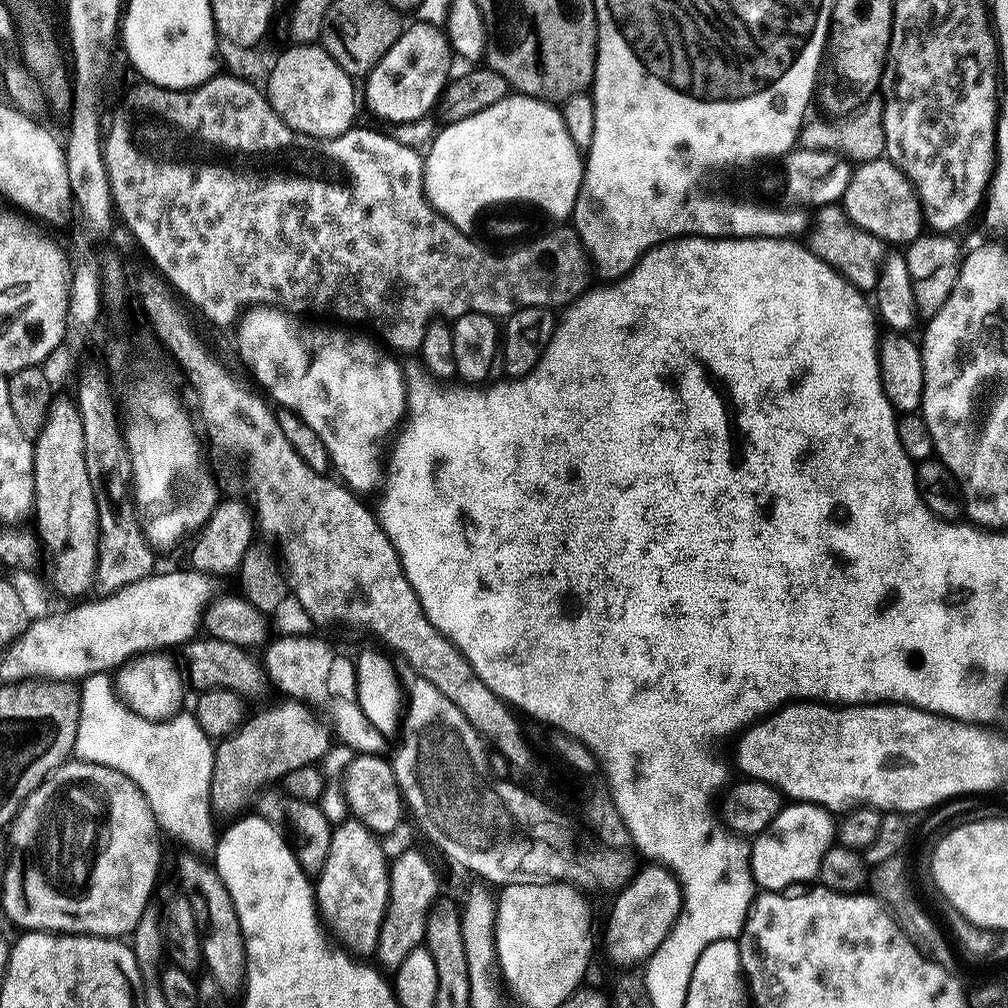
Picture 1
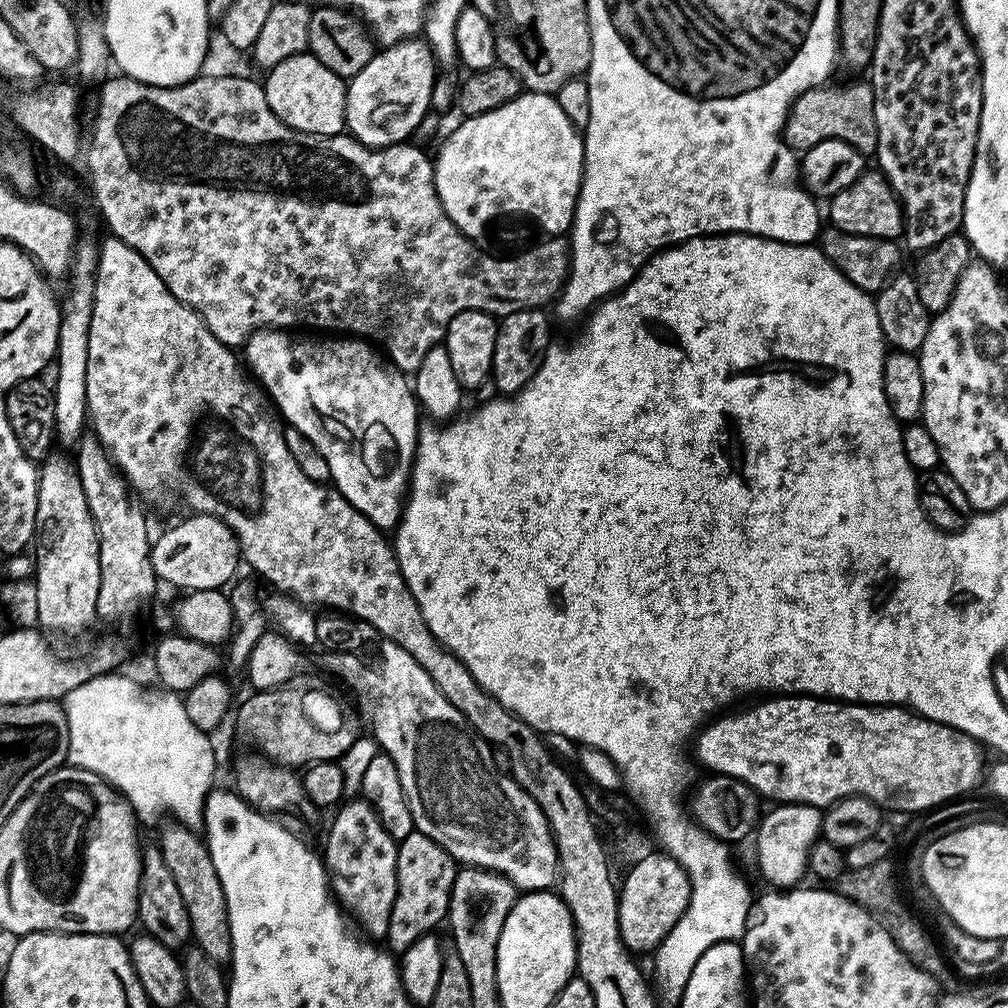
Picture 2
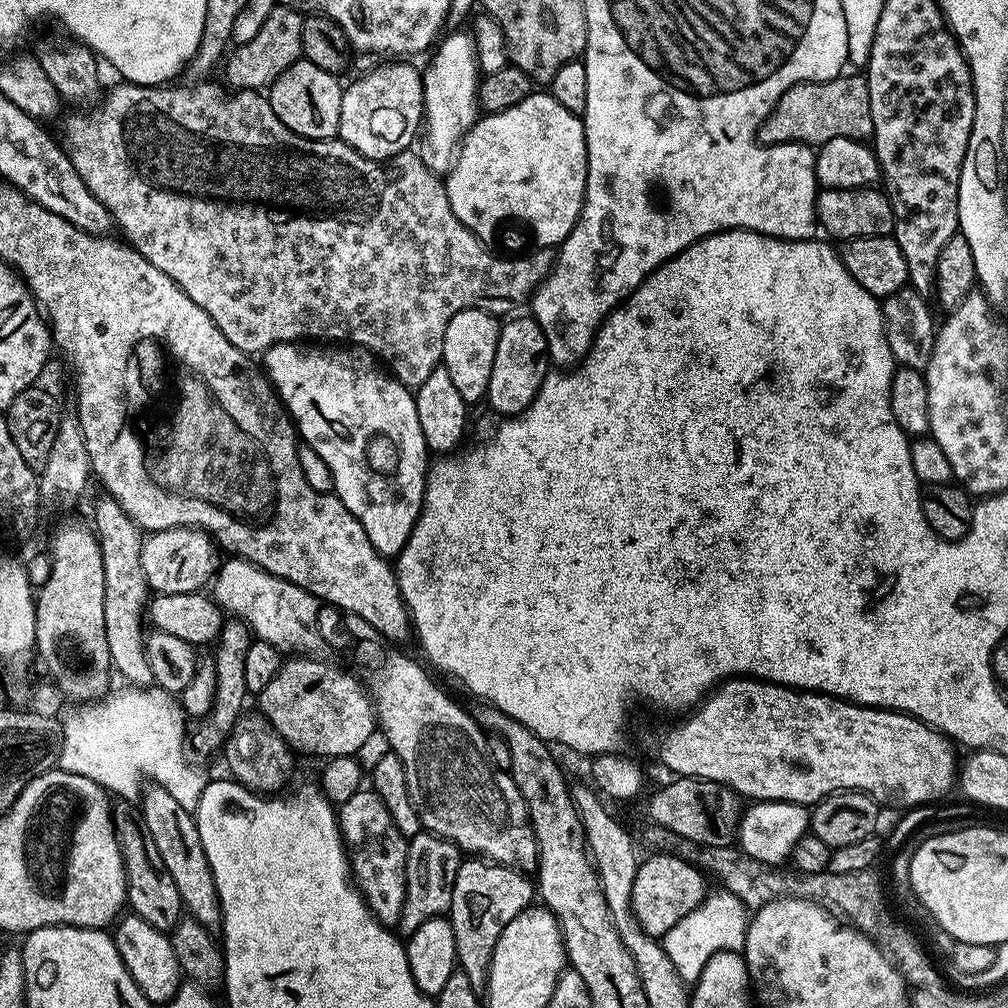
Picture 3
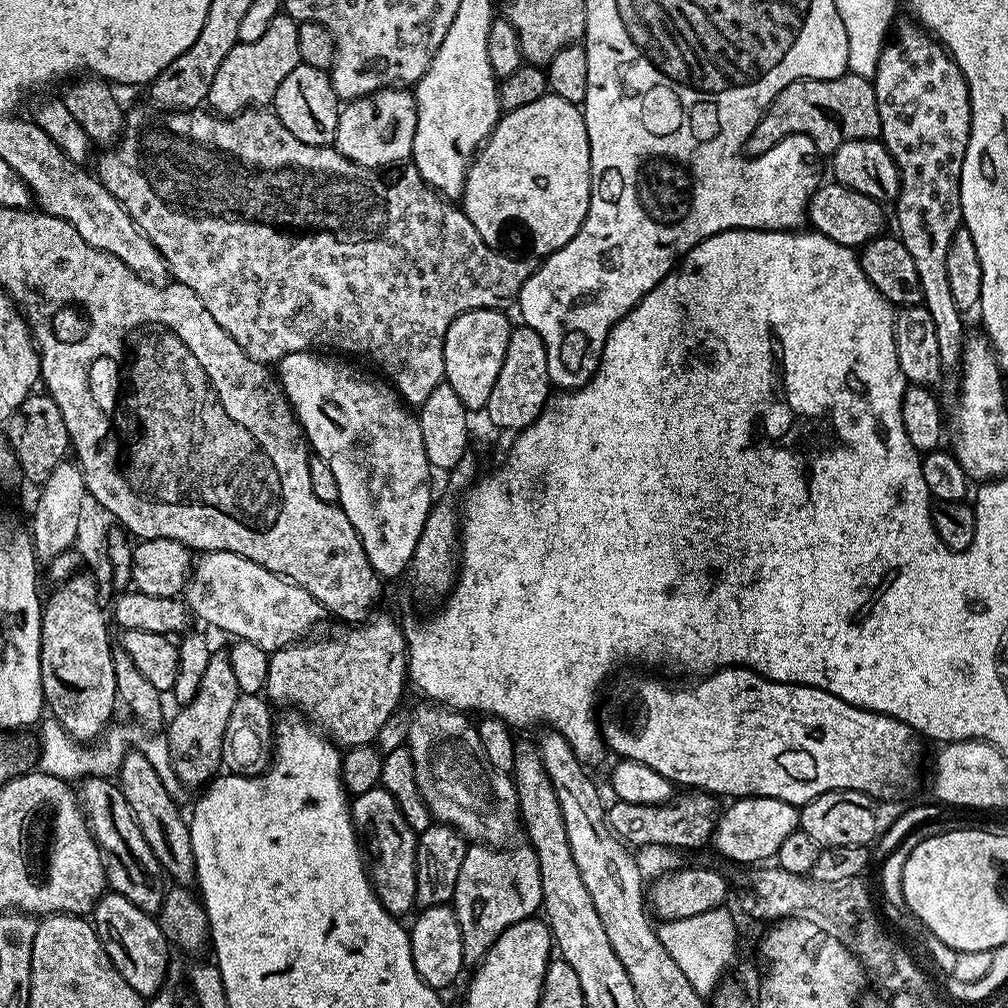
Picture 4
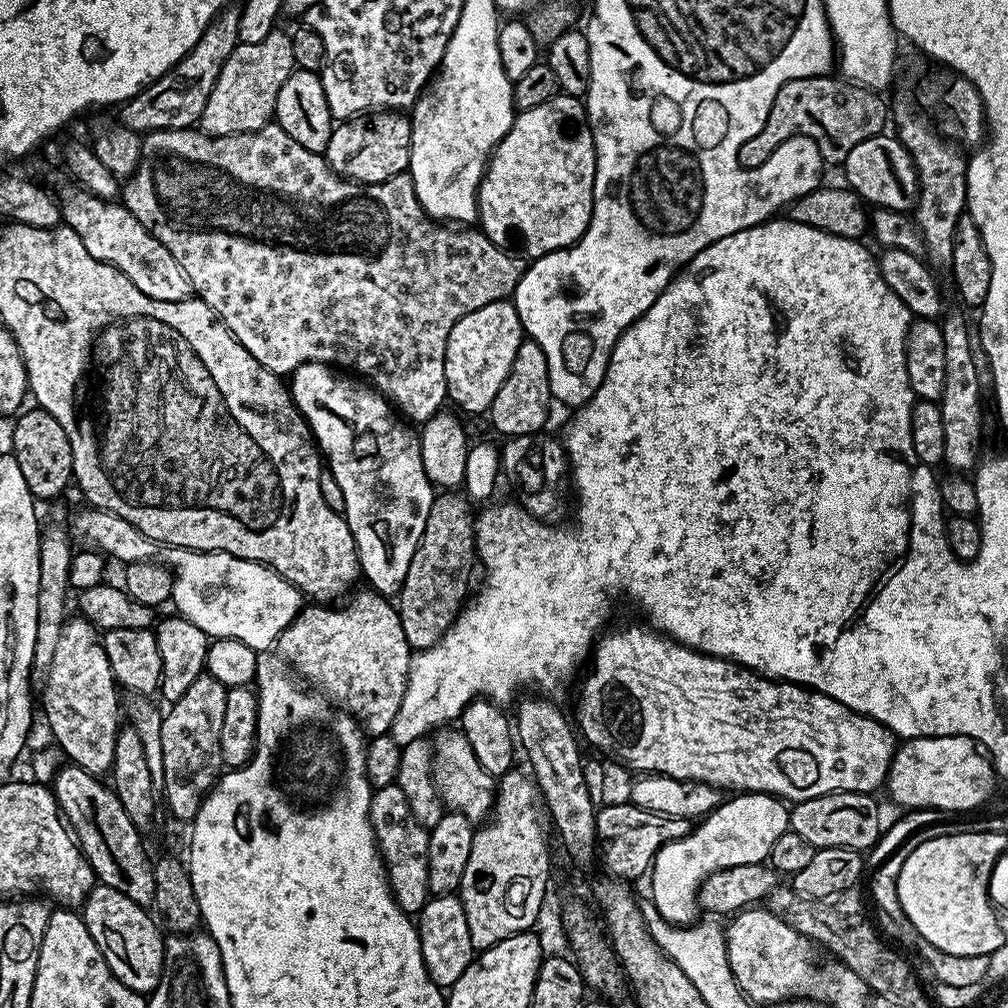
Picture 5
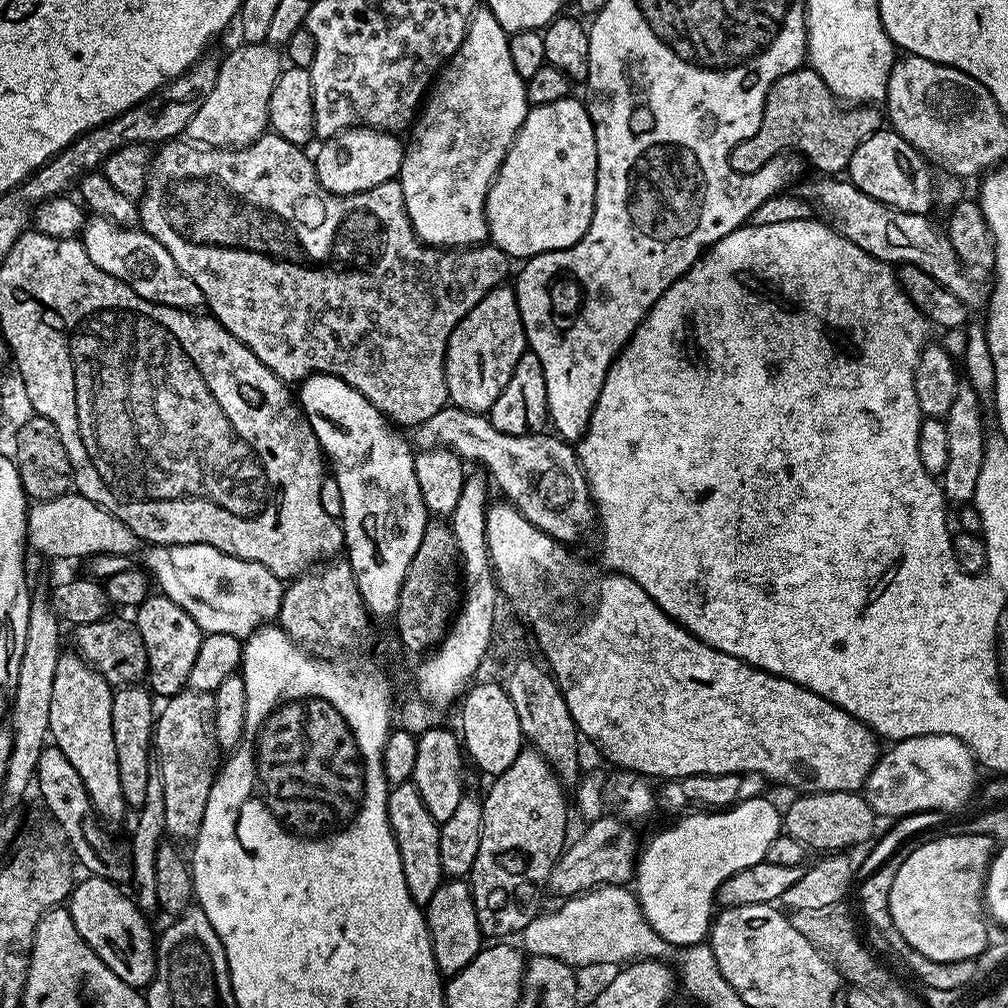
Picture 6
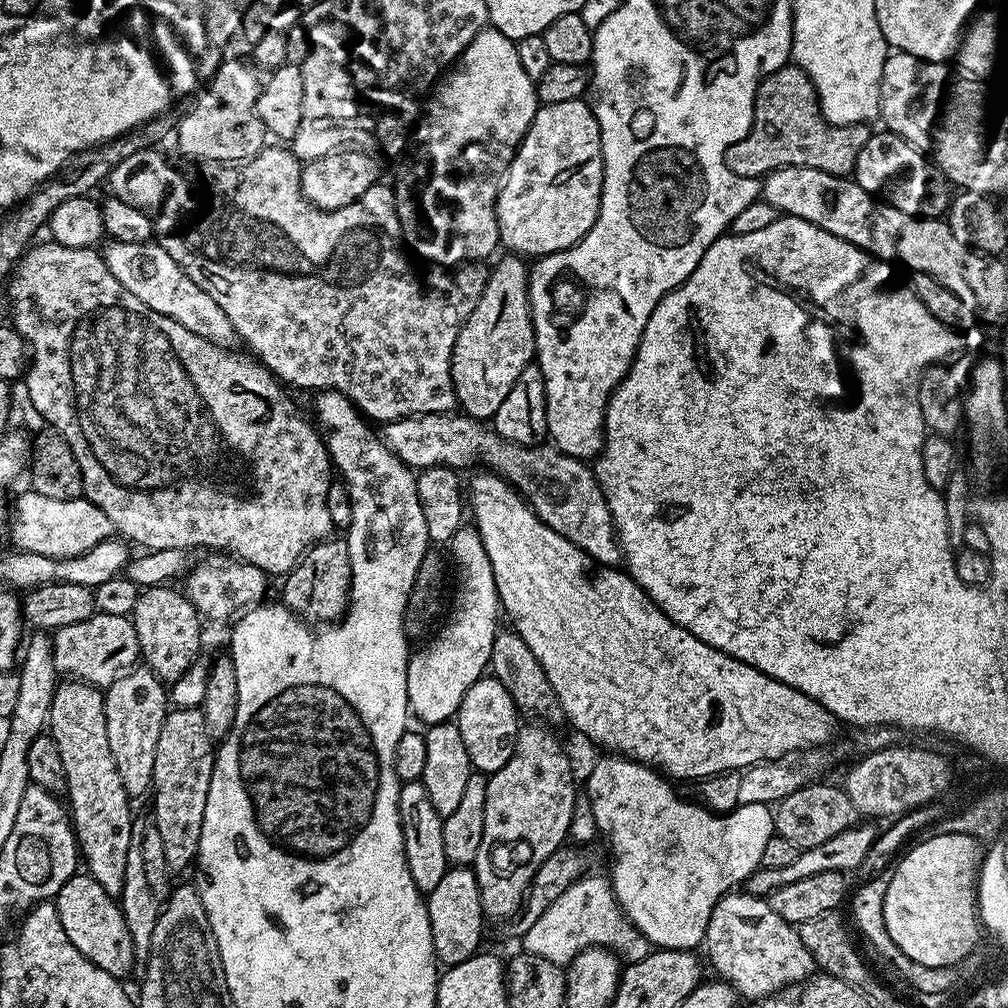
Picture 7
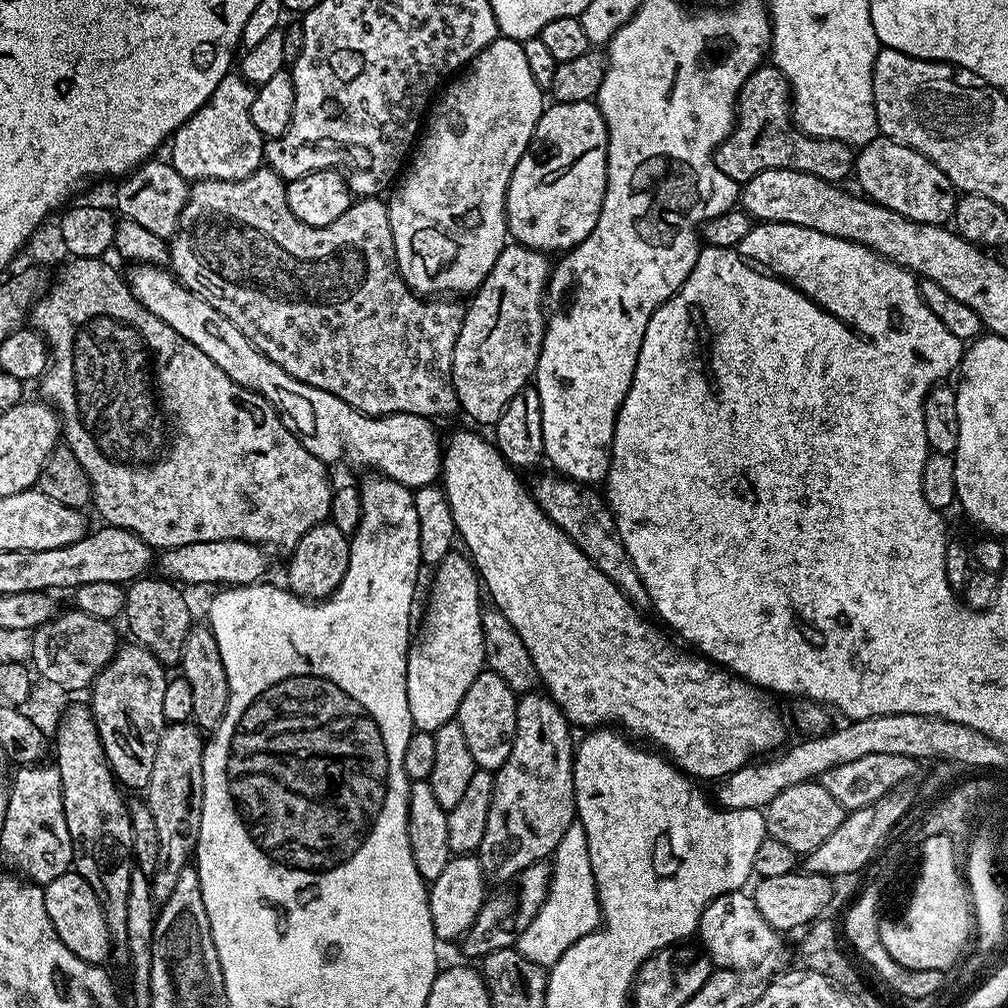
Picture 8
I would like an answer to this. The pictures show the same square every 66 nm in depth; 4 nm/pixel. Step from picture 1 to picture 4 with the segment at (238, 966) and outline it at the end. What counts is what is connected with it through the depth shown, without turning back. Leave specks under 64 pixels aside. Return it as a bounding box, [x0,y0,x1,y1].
[118,750,197,886]

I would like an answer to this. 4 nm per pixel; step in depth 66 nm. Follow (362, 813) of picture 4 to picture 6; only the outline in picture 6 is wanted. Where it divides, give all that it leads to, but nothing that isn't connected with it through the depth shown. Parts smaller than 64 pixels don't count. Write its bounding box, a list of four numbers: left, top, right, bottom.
[388,782,443,906]

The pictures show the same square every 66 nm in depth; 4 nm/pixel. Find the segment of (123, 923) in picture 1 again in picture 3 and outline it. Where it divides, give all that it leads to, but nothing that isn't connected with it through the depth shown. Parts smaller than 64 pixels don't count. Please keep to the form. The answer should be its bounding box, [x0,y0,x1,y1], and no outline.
[28,770,128,929]

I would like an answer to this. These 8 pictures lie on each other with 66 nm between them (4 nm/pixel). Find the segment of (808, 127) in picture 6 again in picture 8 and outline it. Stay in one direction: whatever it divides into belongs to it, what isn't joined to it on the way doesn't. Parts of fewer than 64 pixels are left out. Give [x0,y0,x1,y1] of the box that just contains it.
[714,66,854,182]

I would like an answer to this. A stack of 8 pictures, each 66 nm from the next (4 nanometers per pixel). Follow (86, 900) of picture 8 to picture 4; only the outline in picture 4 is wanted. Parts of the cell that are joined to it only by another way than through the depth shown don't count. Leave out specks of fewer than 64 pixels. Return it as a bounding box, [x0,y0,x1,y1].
[92,891,170,1000]

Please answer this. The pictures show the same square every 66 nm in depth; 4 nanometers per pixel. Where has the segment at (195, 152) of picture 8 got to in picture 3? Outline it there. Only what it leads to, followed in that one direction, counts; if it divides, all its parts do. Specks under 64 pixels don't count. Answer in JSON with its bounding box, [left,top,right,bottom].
[224,5,303,91]

